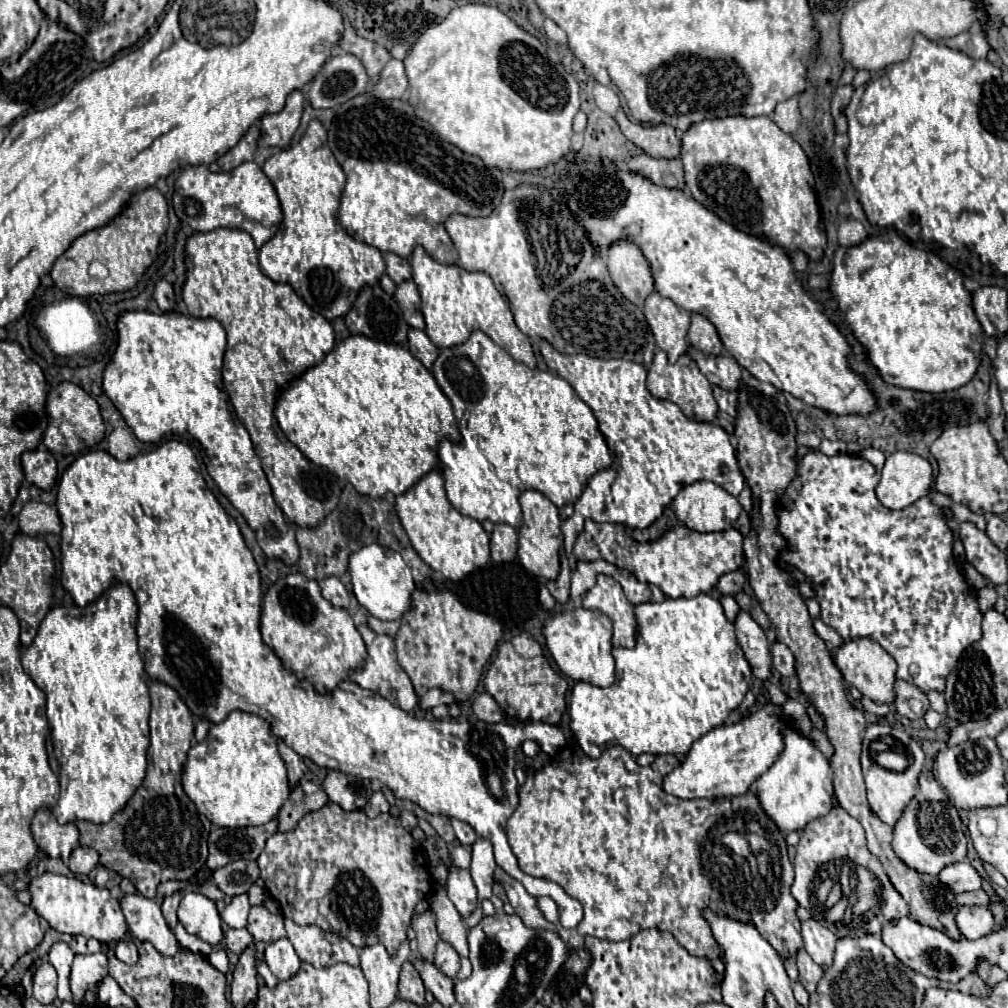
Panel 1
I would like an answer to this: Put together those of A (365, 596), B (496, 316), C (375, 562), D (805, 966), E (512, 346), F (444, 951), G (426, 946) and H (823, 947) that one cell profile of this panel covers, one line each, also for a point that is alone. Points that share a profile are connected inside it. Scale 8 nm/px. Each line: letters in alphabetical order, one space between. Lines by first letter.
A C
B E
D
F
G
H

